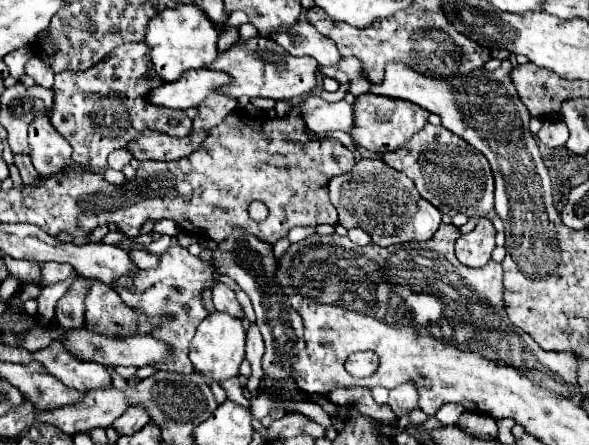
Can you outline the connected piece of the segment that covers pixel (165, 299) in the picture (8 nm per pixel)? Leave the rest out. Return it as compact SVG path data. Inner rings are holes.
M172 245L160 259L160 265L156 269L140 271L140 277L122 277L118 281L116 291L120 297L140 311L142 317L138 317L138 333L140 335L154 335L156 339L166 341L172 347L172 357L156 363L154 367L160 371L176 371L180 375L194 373L194 365L186 361L186 353L190 347L190 341L196 333L198 323L208 315L206 309L200 303L202 291L210 289L214 285L212 281L212 267L204 263L200 257L194 257L188 253L188 249L180 245ZM162 313L176 315L172 323L150 323L150 317L158 317Z

